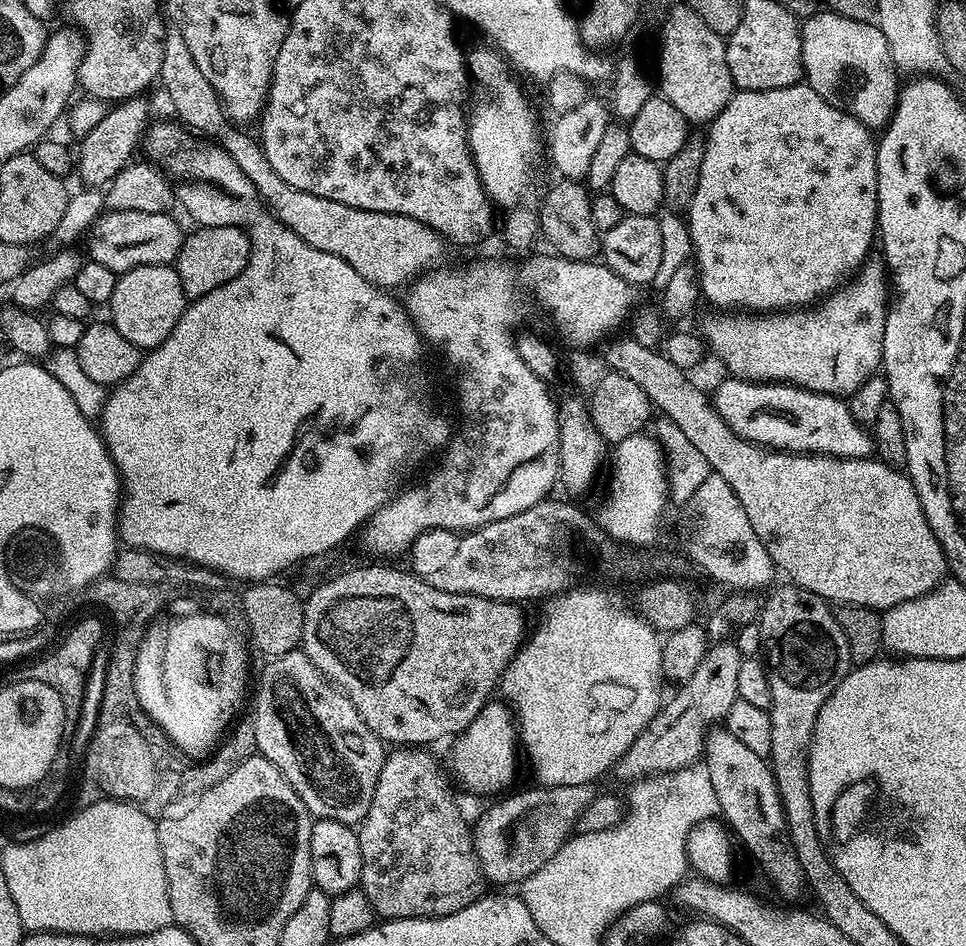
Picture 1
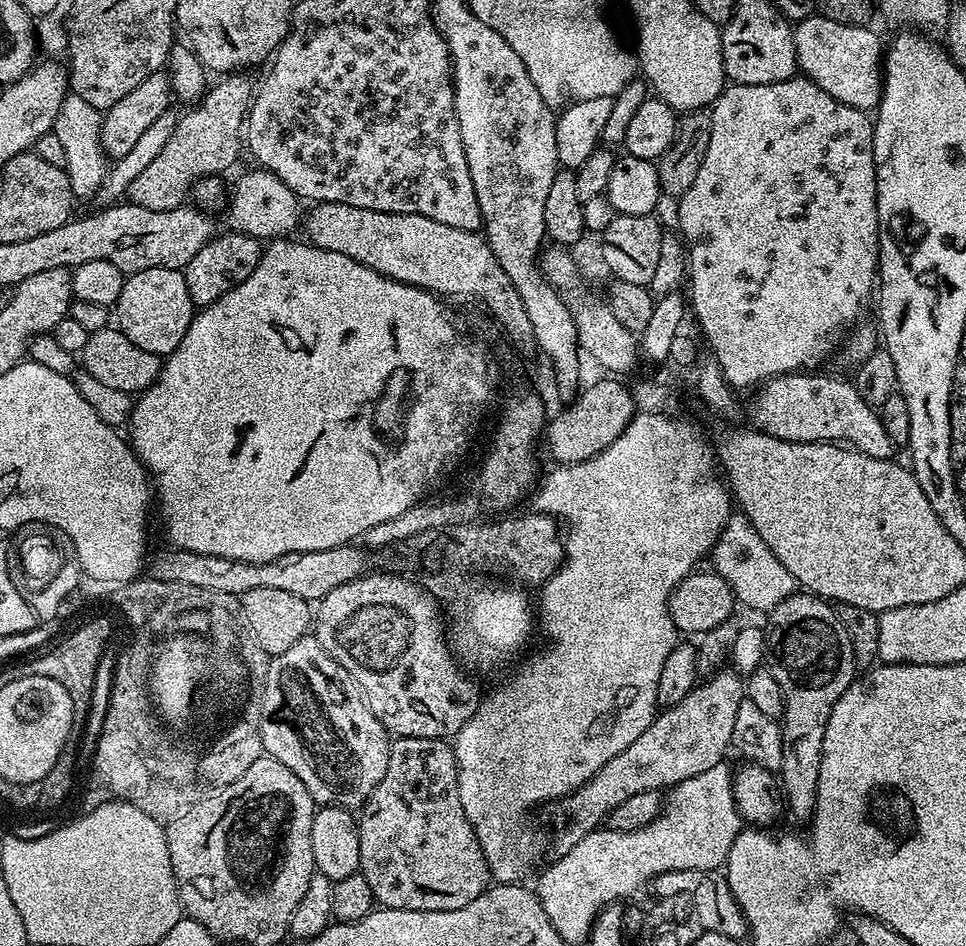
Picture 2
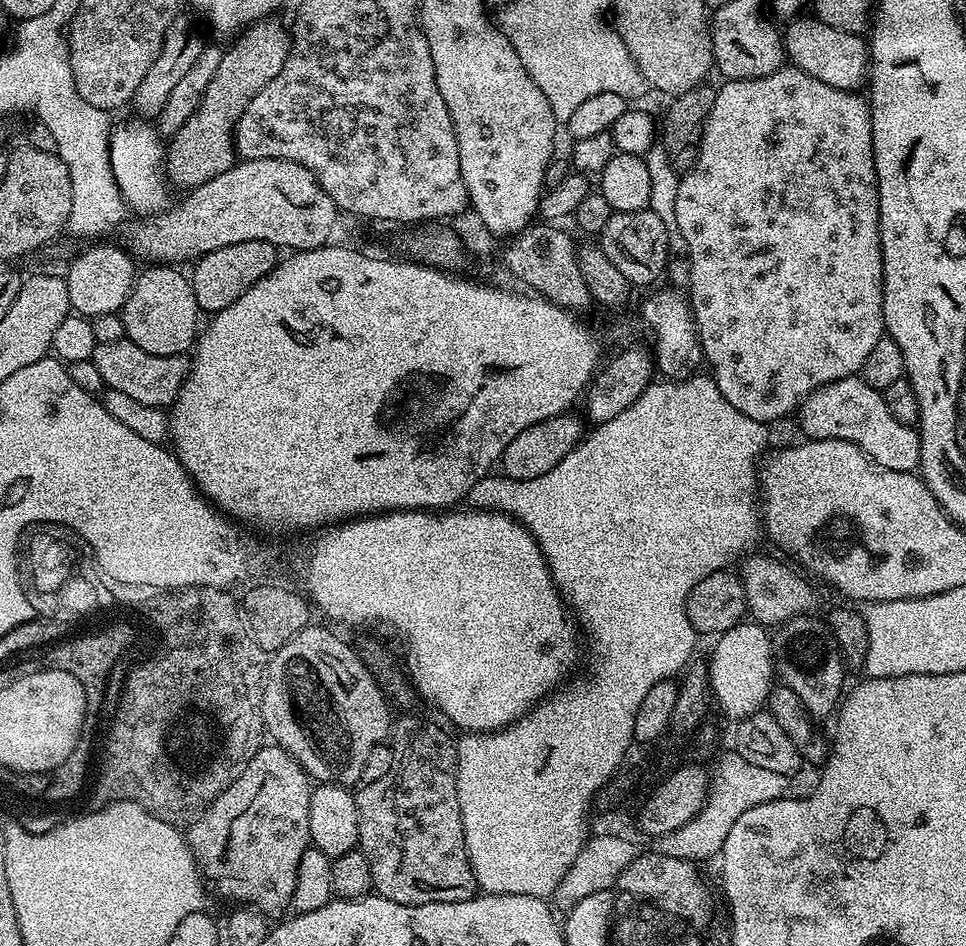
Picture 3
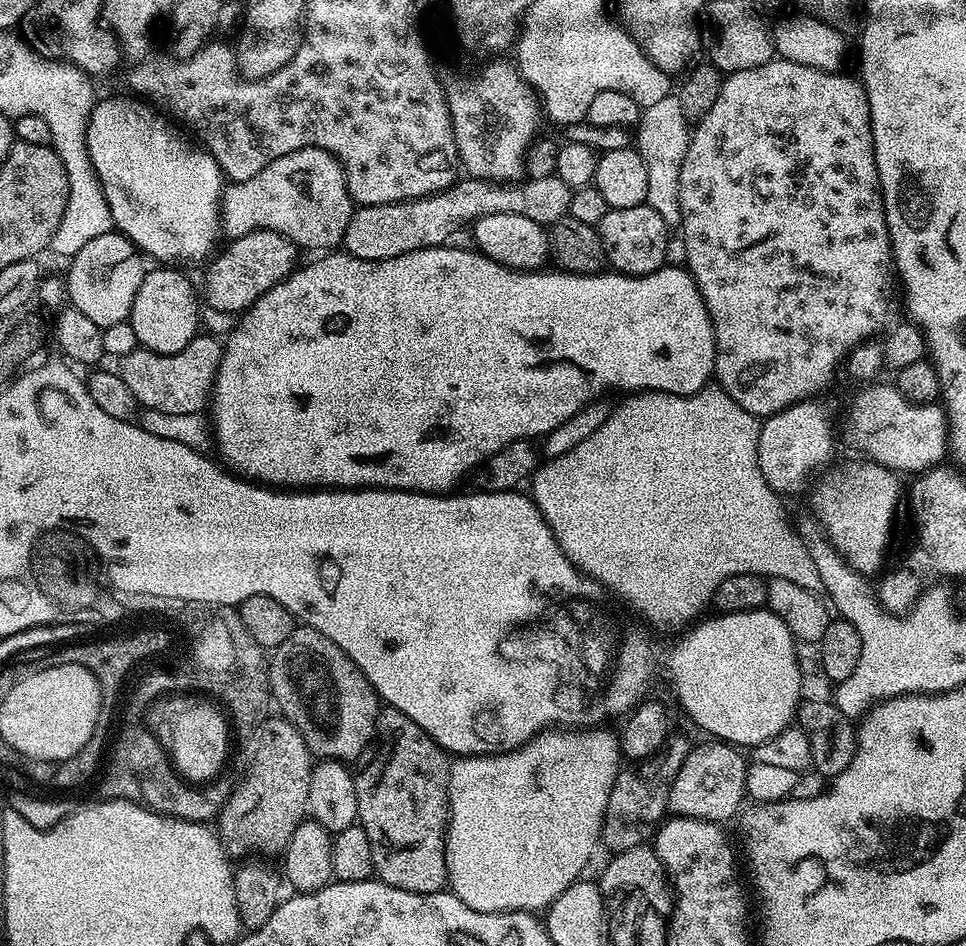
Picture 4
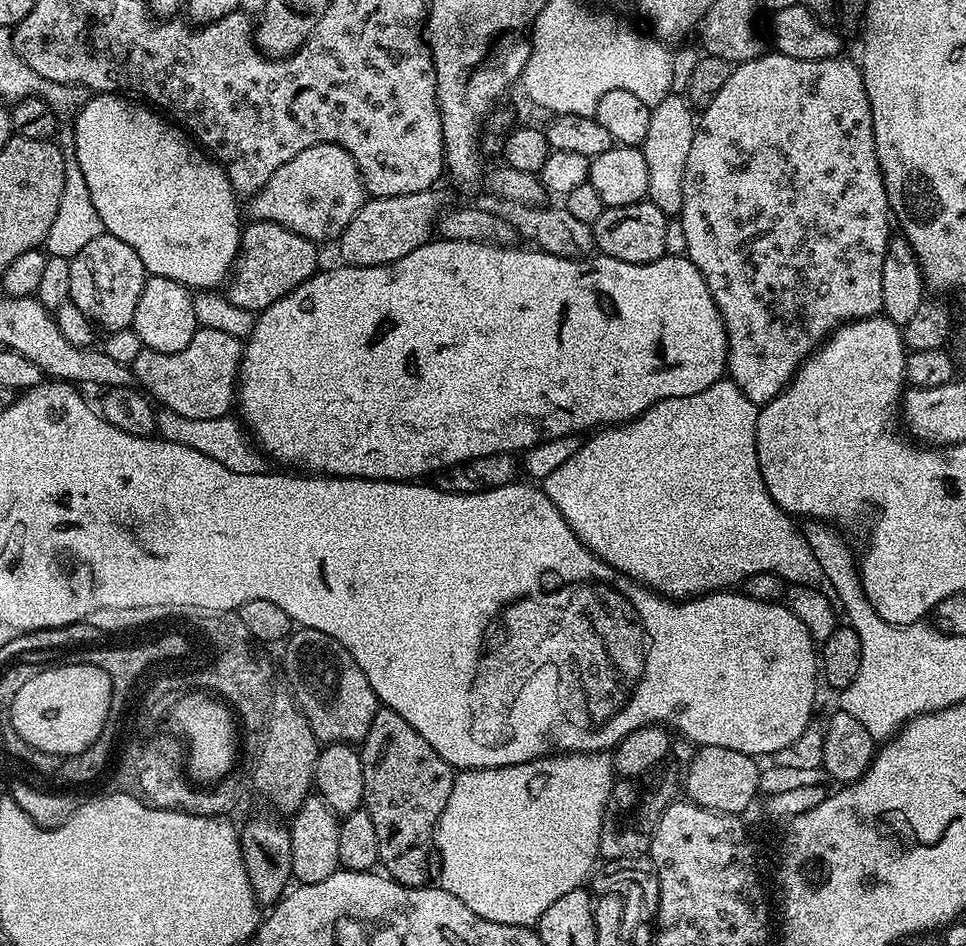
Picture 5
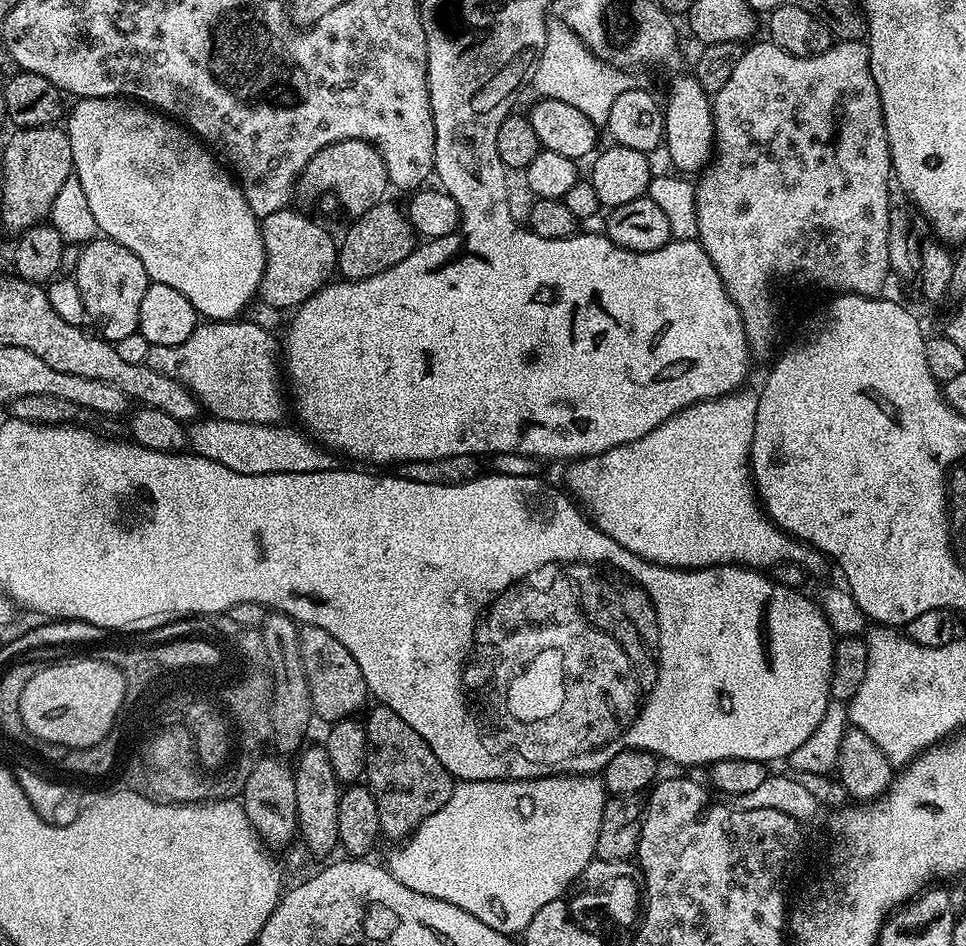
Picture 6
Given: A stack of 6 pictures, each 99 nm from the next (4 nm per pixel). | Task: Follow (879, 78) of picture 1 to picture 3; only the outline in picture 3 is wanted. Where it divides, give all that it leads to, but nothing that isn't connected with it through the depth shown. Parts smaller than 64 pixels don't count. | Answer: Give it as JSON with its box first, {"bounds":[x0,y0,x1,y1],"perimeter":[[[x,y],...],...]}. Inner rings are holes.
{"bounds":[782,14,870,92],"perimeter":[[[808,14],[787,21],[782,35],[783,51],[787,59],[806,74],[818,78],[818,82],[826,82],[826,86],[834,86],[847,92],[856,92],[863,84],[865,87],[870,76],[870,48],[863,35],[846,30],[834,30],[834,26],[826,26],[826,22]]]}

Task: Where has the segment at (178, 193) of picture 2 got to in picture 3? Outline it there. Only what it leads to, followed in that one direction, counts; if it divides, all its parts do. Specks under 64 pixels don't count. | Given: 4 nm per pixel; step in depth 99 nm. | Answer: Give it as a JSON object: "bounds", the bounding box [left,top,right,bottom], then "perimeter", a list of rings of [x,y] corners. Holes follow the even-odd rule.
{"bounds":[166,18,292,190],"perimeter":[[[269,18],[251,24],[229,44],[232,45],[224,48],[222,63],[214,78],[210,78],[210,86],[206,86],[200,105],[166,144],[167,179],[183,190],[202,186],[237,163],[236,124],[252,99],[266,85],[274,82],[274,78],[278,78],[288,51],[292,49],[292,38],[287,27],[284,29],[276,18]]]}

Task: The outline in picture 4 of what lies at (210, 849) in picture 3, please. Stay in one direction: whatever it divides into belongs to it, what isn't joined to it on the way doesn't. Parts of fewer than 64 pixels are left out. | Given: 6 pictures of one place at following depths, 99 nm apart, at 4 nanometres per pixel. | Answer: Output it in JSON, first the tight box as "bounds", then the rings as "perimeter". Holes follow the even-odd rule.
{"bounds":[218,724,314,858],"perimeter":[[[271,724],[268,725],[268,729],[263,733],[264,741],[260,744],[260,749],[256,752],[256,757],[252,760],[252,765],[248,768],[248,777],[244,781],[237,783],[233,788],[231,794],[228,796],[228,800],[225,801],[224,807],[220,809],[218,813],[218,821],[220,820],[220,828],[218,827],[218,835],[221,844],[224,846],[224,851],[229,857],[235,858],[235,856],[254,856],[250,858],[256,858],[256,855],[261,852],[262,855],[268,856],[271,852],[276,854],[283,853],[284,849],[287,848],[290,838],[294,834],[294,830],[298,830],[298,826],[306,819],[306,813],[308,811],[308,799],[310,798],[310,778],[312,777],[312,770],[314,767],[314,757],[309,752],[306,742],[298,736],[296,732],[293,732],[292,728],[289,728],[287,724]]]}

